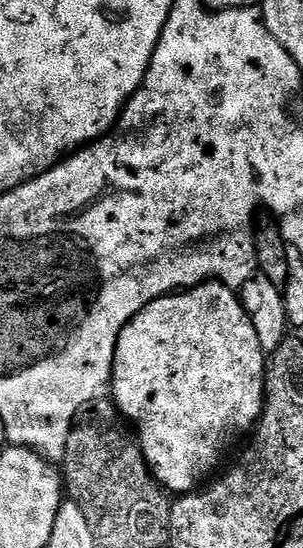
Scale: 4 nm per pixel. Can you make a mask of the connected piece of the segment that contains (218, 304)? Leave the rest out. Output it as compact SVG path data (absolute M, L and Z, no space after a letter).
M204 281L193 289L159 297L124 325L112 364L110 397L120 416L134 426L152 476L169 494L183 495L199 490L223 463L224 452L243 433L253 432L264 413L265 372L264 348L258 343L258 331L254 331L237 290L220 281Z

